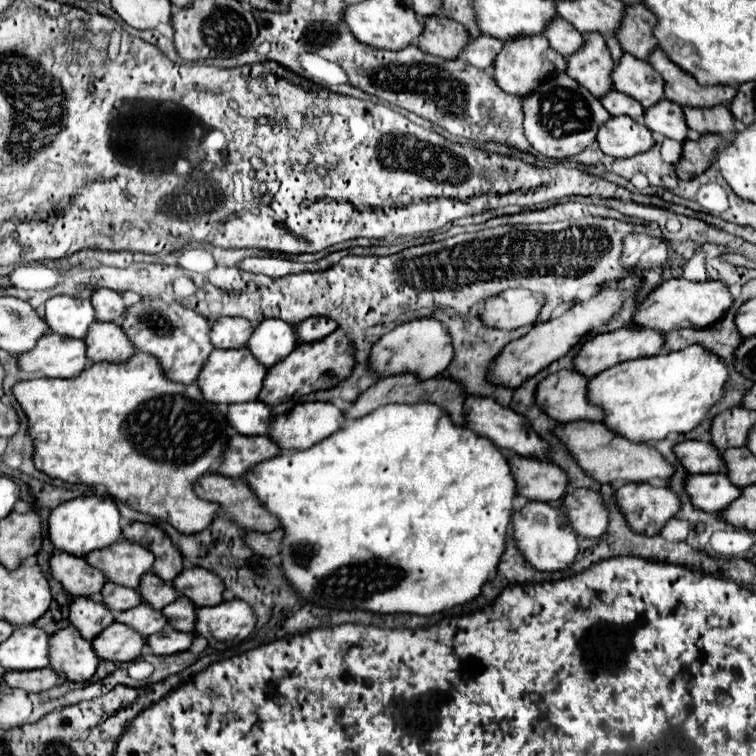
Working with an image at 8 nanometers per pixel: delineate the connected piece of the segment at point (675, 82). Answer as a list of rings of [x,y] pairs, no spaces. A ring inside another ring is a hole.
[[[655,48],[649,56],[647,62],[661,74],[665,80],[665,98],[671,102],[677,102],[679,106],[695,106],[695,108],[705,108],[705,106],[715,106],[715,104],[729,104],[735,96],[733,86],[703,86],[699,84],[691,74],[683,72],[677,68],[661,48]]]

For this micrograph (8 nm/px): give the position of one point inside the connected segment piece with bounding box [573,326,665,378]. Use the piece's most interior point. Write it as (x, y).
(605, 350)

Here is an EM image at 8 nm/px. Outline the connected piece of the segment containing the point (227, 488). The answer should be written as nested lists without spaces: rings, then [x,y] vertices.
[[[205,474],[195,484],[195,492],[203,500],[219,504],[245,530],[273,532],[281,528],[277,516],[263,506],[263,502],[249,488],[245,478]]]

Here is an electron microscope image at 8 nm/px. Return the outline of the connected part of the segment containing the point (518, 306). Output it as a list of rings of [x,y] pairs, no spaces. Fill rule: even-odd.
[[[505,290],[485,302],[479,316],[491,328],[513,330],[533,326],[543,308],[543,296],[529,290]]]

